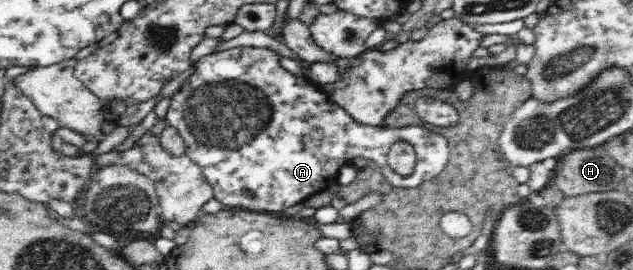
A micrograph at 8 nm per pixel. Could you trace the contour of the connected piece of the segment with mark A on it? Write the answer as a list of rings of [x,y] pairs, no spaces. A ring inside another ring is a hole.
[[[240,47],[227,49],[222,51],[215,51],[206,56],[202,56],[192,63],[195,67],[195,71],[189,78],[185,79],[181,83],[180,88],[174,92],[171,97],[171,104],[167,111],[166,121],[167,125],[175,128],[179,133],[179,136],[184,140],[186,151],[184,152],[201,168],[203,174],[203,180],[207,182],[207,185],[213,188],[214,199],[225,207],[225,209],[233,210],[249,210],[250,212],[283,212],[285,209],[291,208],[293,205],[305,201],[307,198],[317,194],[318,192],[324,192],[328,190],[331,185],[336,183],[337,174],[339,169],[343,165],[349,165],[352,159],[355,157],[365,157],[370,161],[375,161],[381,169],[381,173],[385,177],[385,180],[392,186],[411,189],[418,188],[419,185],[425,184],[426,181],[433,180],[435,176],[439,176],[443,168],[446,167],[447,160],[450,157],[450,144],[449,140],[442,134],[435,133],[433,130],[419,126],[407,126],[402,128],[386,128],[385,126],[372,126],[357,123],[347,111],[344,111],[337,103],[332,101],[332,97],[327,92],[323,91],[321,87],[318,87],[316,83],[309,81],[305,77],[298,77],[291,74],[287,69],[279,64],[279,54],[269,48],[258,47]],[[397,143],[407,143],[411,145],[416,153],[416,166],[414,172],[407,177],[403,177],[398,173],[393,172],[391,166],[387,163],[386,157],[391,151],[391,148],[397,145]],[[248,189],[252,195],[252,198],[245,196],[245,191]]]

